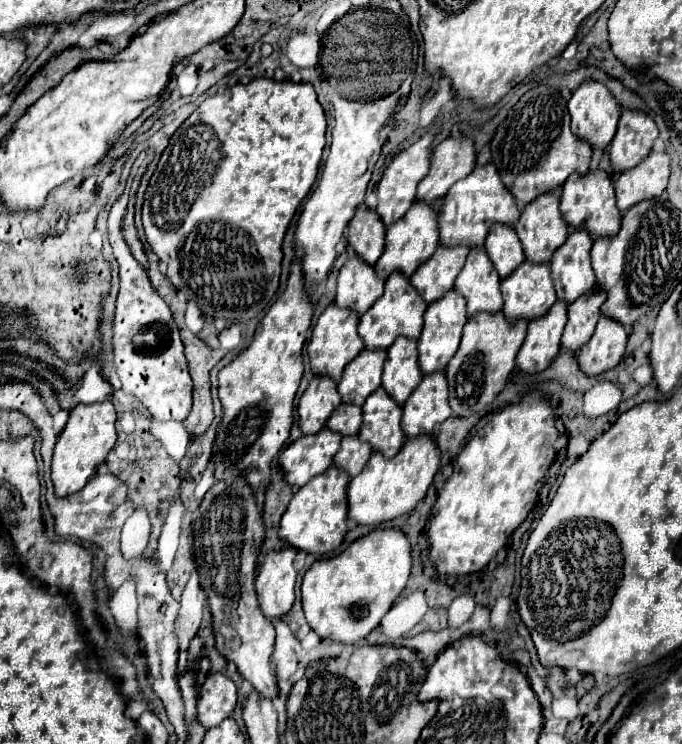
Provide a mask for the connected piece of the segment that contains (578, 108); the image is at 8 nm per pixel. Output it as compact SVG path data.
M584 80L568 102L572 132L596 148L608 148L620 118L620 104L598 80Z

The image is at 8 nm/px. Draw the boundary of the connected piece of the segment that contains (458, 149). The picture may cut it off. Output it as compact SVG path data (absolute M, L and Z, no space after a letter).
M468 136L446 138L434 148L428 176L418 184L418 200L434 202L444 196L452 184L468 176L476 166L474 140Z

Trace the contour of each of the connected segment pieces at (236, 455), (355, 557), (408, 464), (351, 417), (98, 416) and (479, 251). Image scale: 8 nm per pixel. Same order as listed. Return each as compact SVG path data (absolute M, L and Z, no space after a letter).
M292 266L284 294L270 306L266 316L260 320L254 334L254 342L234 362L224 366L218 374L218 396L222 402L224 416L220 420L214 440L216 446L214 482L224 482L226 486L232 486L238 478L244 478L246 484L252 488L252 494L268 490L272 482L272 470L270 470L272 458L288 440L294 422L294 396L304 372L302 346L308 336L310 318L312 318L312 302L308 296L304 296L304 292L300 292L300 266Z
M378 528L354 540L344 552L316 560L302 580L302 608L320 638L354 644L366 638L402 594L412 570L412 546L402 528Z
M432 434L408 438L394 458L384 458L380 452L374 452L364 470L348 484L348 516L358 524L378 526L410 512L426 496L426 490L430 488L438 466L440 448Z
M344 402L336 408L336 412L332 412L332 416L326 422L330 430L340 432L342 436L358 434L360 424L362 424L362 410L356 404L344 404Z
M110 400L94 404L78 404L70 410L70 418L58 436L52 458L52 482L58 496L68 496L86 486L96 468L106 460L106 454L116 442L116 412Z
M482 246L470 250L464 268L460 270L454 288L468 302L468 316L476 312L502 310L500 276Z

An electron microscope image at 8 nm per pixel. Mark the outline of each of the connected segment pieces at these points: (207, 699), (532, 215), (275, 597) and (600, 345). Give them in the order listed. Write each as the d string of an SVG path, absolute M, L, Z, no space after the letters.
M210 672L202 684L198 698L198 720L204 728L212 728L232 716L236 706L236 686L220 672Z
M558 192L540 194L536 200L526 204L514 230L528 260L548 262L552 252L564 244L568 236L568 224L560 212Z
M282 546L280 550L270 550L256 574L256 592L260 610L266 618L284 616L294 602L294 568L296 550L292 546Z
M602 314L592 338L578 350L580 368L590 376L614 368L624 354L626 340L626 328L620 322Z

